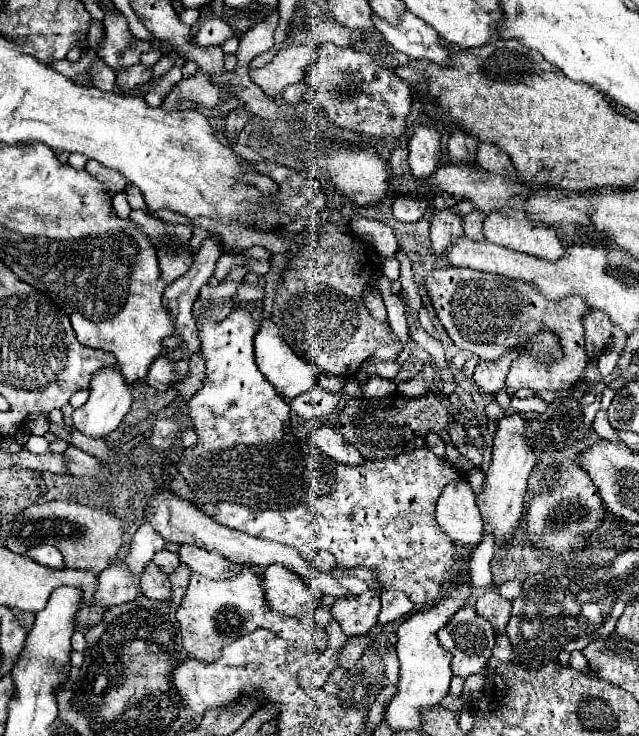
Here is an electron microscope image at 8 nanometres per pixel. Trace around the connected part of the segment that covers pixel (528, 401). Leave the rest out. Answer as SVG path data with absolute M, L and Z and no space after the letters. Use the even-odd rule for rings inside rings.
M528 396L528 398L512 398L512 408L516 408L518 412L546 412L548 404L538 398L538 396Z

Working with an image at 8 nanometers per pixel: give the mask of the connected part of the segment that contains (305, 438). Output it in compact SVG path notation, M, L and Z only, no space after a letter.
M236 308L222 322L200 320L198 328L200 350L206 360L204 386L190 400L190 420L198 434L198 444L184 448L178 462L178 472L194 492L194 504L218 524L292 546L306 560L320 550L328 550L340 568L376 566L380 570L380 588L402 590L416 606L436 604L446 596L458 556L455 545L435 521L436 500L442 488L462 474L430 448L404 452L394 460L366 460L358 468L330 460L314 444L312 426L294 416L286 400L258 372L254 362L258 322L248 312Z

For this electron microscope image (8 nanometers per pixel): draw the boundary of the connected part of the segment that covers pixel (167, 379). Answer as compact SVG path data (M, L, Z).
M160 356L152 362L150 370L148 370L148 376L146 376L146 382L156 388L156 390L168 390L170 382L172 382L172 362L166 358L166 356Z

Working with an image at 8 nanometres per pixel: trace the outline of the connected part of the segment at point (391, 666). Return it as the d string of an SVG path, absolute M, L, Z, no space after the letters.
M388 646L384 652L384 666L386 666L386 676L390 680L390 684L398 682L398 656L394 646Z

